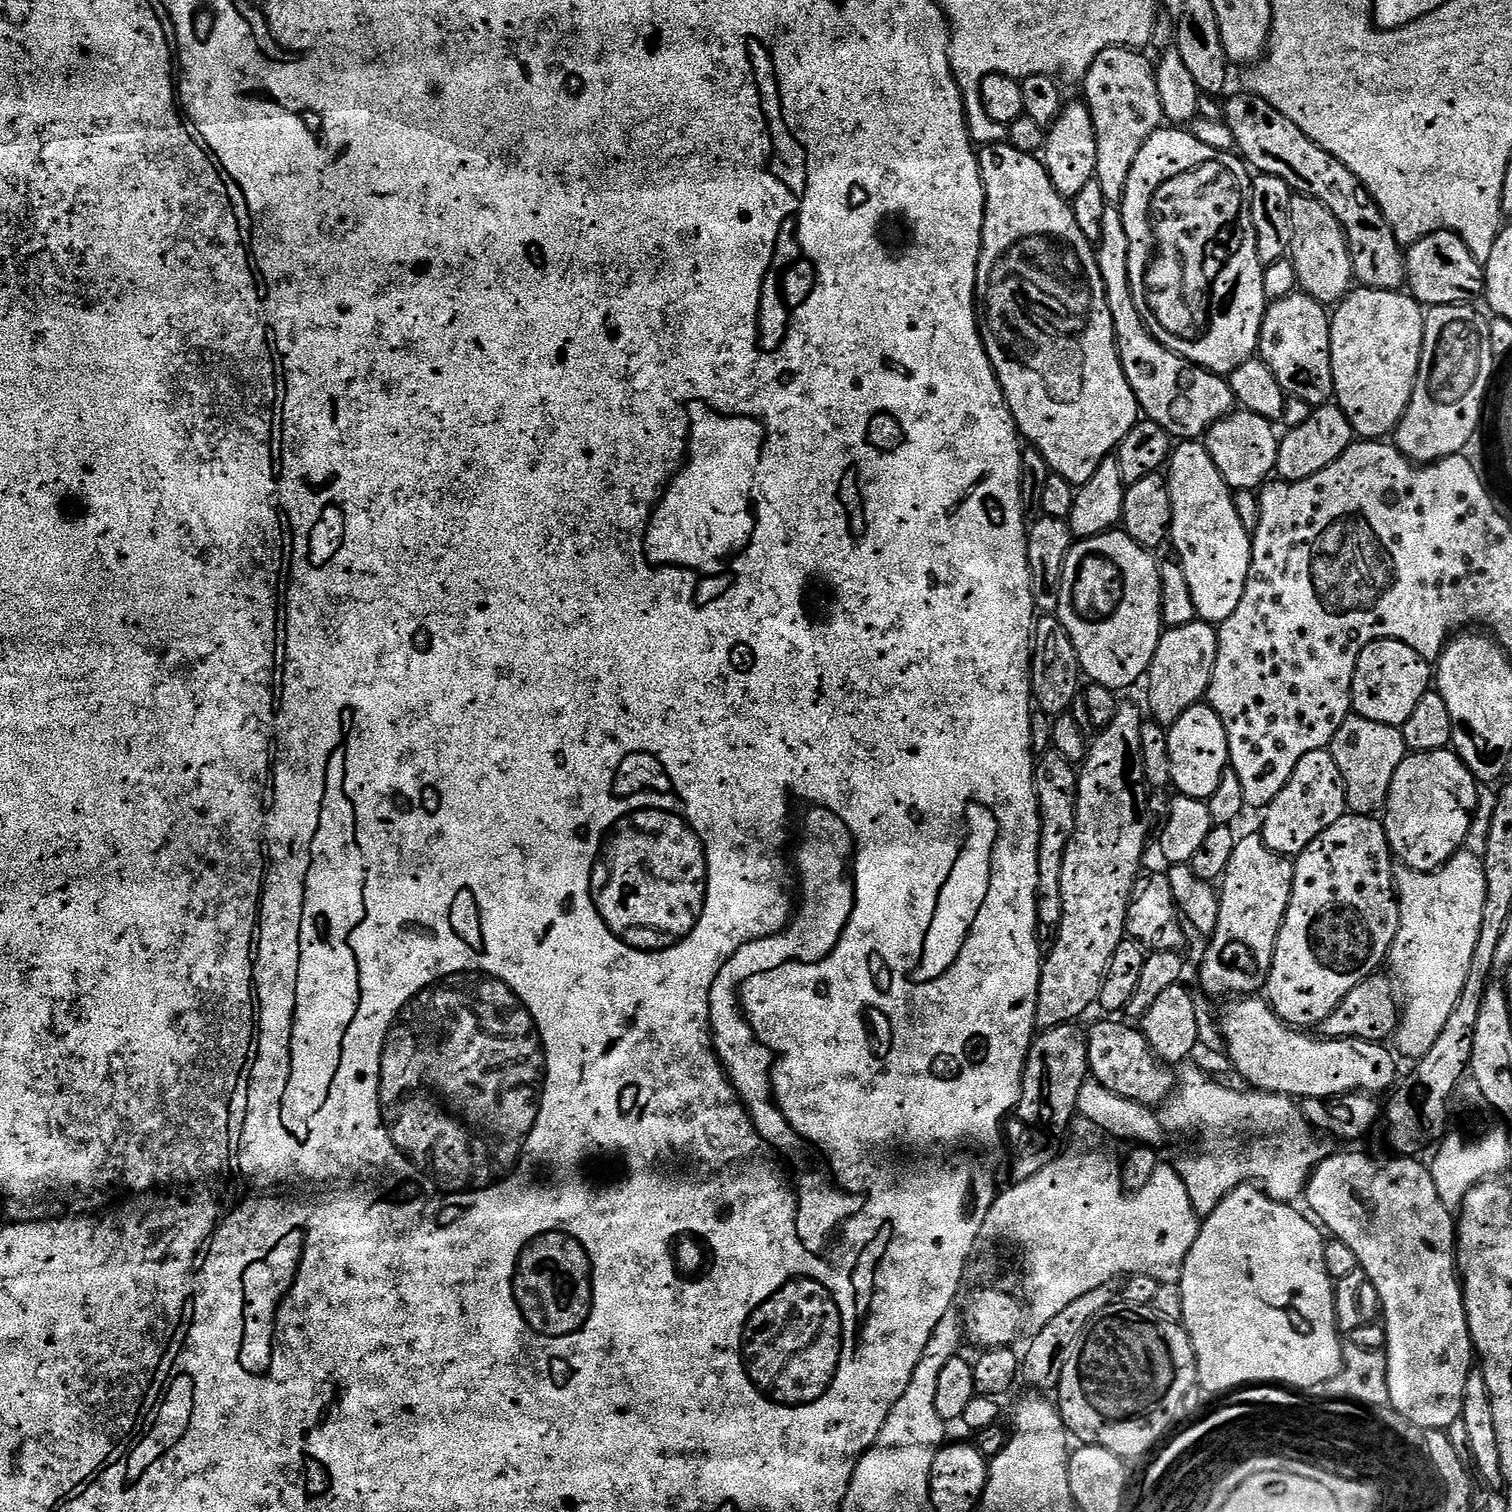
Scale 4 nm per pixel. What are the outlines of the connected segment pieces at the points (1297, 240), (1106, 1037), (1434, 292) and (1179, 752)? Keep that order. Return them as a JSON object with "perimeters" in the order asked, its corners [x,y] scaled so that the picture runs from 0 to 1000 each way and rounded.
{"perimeters":[[[[855,129],[853,136],[854,160],[853,171],[857,179],[857,187],[865,196],[878,202],[892,195],[896,188],[892,159],[888,149],[874,134],[866,130]]],[[[730,673],[719,681],[720,708],[722,714],[729,716],[731,721],[737,721],[742,726],[747,726],[753,730],[769,731],[778,718],[778,712],[773,704],[765,700],[762,692],[758,689],[753,679],[740,677],[740,674]]],[[[950,153],[937,159],[931,163],[929,172],[932,194],[940,202],[972,201],[981,196],[981,175],[977,173],[969,159],[963,153]]],[[[794,464],[787,467],[782,475],[779,475],[772,481],[772,493],[774,493],[774,521],[780,526],[786,526],[790,529],[799,530],[806,522],[806,517],[808,517],[810,509],[813,507],[812,489],[808,480],[808,475],[802,466]]]]}

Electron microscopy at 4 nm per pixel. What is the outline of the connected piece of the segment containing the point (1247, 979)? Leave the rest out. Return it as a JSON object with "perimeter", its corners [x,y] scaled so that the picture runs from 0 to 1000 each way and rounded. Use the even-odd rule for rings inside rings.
{"perimeter":[[[835,552],[822,553],[818,555],[813,565],[812,576],[808,580],[807,591],[807,604],[806,612],[798,622],[796,636],[794,638],[794,651],[802,659],[815,659],[812,660],[825,660],[837,653],[841,641],[843,628],[845,623],[847,613],[854,593],[854,584],[857,577],[855,569],[846,566],[840,560],[837,560]]]}

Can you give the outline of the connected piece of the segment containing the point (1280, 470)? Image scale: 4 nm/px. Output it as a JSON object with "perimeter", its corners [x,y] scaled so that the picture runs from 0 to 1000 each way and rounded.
{"perimeter":[[[879,266],[868,269],[864,279],[851,284],[846,292],[843,314],[848,317],[863,317],[882,306],[896,292],[896,286],[889,272]]]}

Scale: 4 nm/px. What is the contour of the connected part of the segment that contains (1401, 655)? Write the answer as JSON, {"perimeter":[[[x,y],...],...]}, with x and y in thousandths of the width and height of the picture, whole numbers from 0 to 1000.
{"perimeter":[[[909,423],[902,428],[897,438],[894,449],[894,471],[906,478],[926,481],[930,475],[935,472],[938,462],[946,457],[948,450],[948,440],[941,437],[938,430],[927,423]]]}

